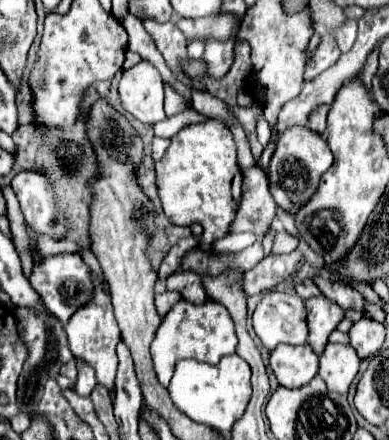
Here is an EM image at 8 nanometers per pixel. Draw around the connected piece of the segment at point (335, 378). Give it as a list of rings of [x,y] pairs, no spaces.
[[[328,344],[324,348],[324,354],[320,354],[318,374],[332,392],[346,394],[350,382],[358,374],[358,368],[360,368],[360,358],[356,350],[348,344]]]

